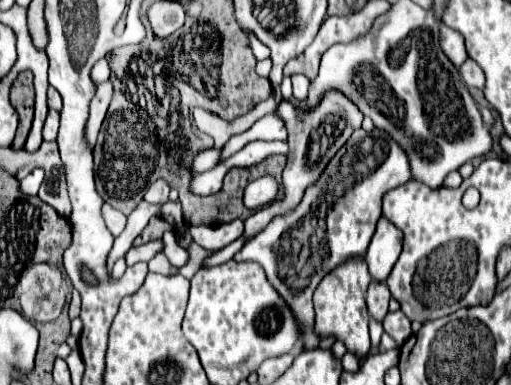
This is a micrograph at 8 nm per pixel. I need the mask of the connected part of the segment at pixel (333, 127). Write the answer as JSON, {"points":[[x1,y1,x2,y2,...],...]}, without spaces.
{"points":[[329,92,327,96,323,96,323,100,319,100,319,104,315,108,311,108,311,112,307,112,307,116,299,116,297,108,289,102,281,102,279,108,275,110,275,114,279,118,283,118,283,122,289,130,289,140,287,140,289,156,287,156,287,166,283,170,285,196,283,196,283,200,275,200,271,204,263,206,261,210,257,210,253,216,249,216,245,220,245,234,249,238,253,238,263,226,267,226,271,218,275,218,277,214,285,214,299,204,305,188,319,178,319,174,323,172,327,162,347,142,347,138,353,134,353,130,361,128,361,122,363,122,363,114,359,112,359,108,355,108,355,104,351,104,351,100,347,100,347,96,343,96,341,92]]}

